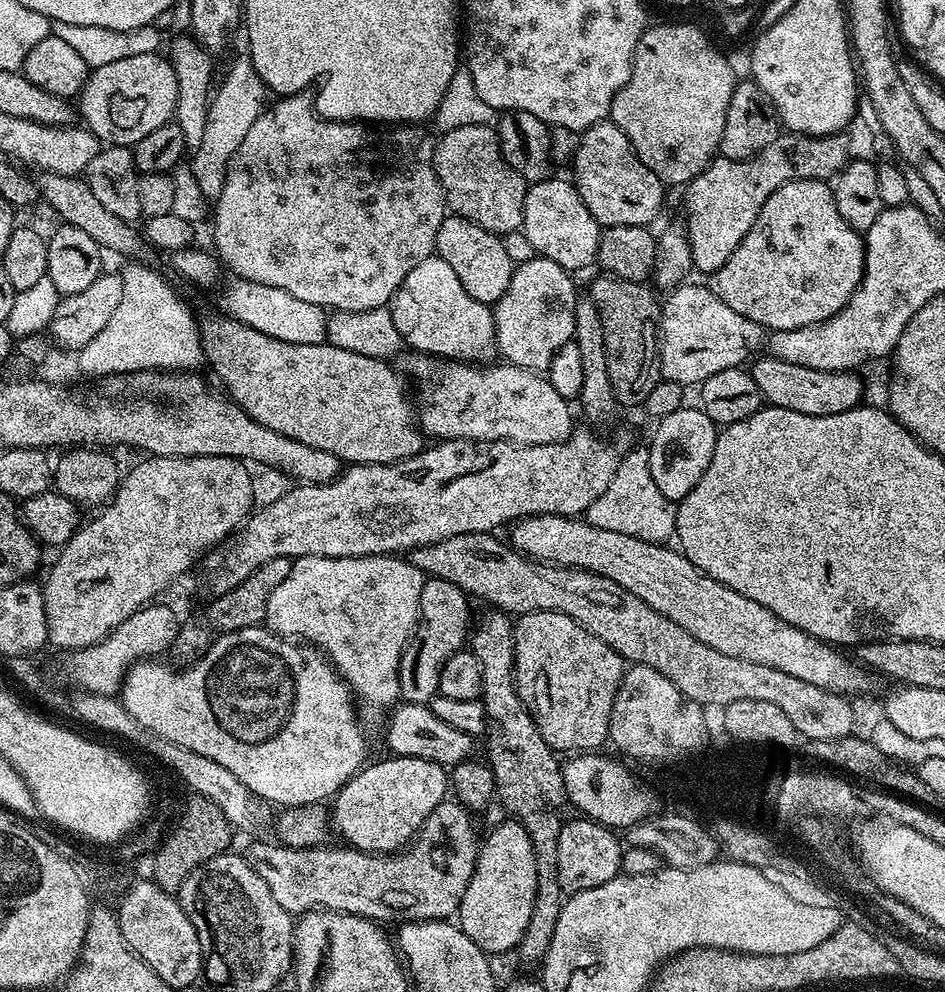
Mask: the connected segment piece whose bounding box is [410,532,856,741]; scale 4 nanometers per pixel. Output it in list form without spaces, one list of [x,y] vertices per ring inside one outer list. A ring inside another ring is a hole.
[[[492,532],[454,534],[454,538],[446,538],[433,544],[419,544],[411,549],[410,563],[418,570],[422,570],[425,577],[456,584],[469,597],[477,596],[480,600],[486,600],[487,605],[516,618],[526,615],[527,612],[566,614],[571,620],[581,624],[587,632],[606,642],[606,646],[614,649],[629,665],[641,664],[670,678],[670,682],[678,686],[680,693],[693,700],[695,704],[727,706],[743,700],[761,700],[778,706],[778,710],[782,710],[782,714],[786,714],[786,718],[794,722],[794,730],[798,730],[805,741],[842,739],[853,735],[852,723],[855,722],[856,716],[848,705],[851,703],[837,692],[827,692],[818,686],[810,686],[810,682],[802,682],[791,674],[782,674],[782,670],[774,670],[774,666],[758,666],[758,662],[746,662],[746,658],[730,658],[730,654],[718,654],[718,650],[706,646],[706,642],[698,642],[694,634],[682,630],[678,622],[670,622],[670,618],[646,606],[642,598],[618,586],[618,582],[581,568],[562,568],[559,564],[537,562],[525,556],[523,552],[516,551],[505,541],[504,544]]]

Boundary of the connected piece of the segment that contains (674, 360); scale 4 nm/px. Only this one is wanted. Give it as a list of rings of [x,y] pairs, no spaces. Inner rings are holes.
[[[707,283],[685,284],[673,287],[663,301],[658,325],[658,363],[661,377],[685,386],[699,386],[710,374],[718,370],[738,368],[745,363],[748,352],[763,345],[766,329],[730,310]]]

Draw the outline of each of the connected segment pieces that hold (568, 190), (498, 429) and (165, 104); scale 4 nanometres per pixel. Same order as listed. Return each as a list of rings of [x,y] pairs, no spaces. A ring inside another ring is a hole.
[[[549,178],[528,184],[528,193],[524,199],[522,236],[528,239],[535,255],[550,258],[550,262],[558,262],[558,266],[576,274],[579,273],[579,268],[595,261],[602,226],[586,210],[576,193],[575,185],[564,180]]]
[[[410,354],[404,360],[403,371],[409,377],[413,376],[414,379],[420,383],[420,404],[418,400],[418,424],[425,433],[429,432],[430,435],[436,436],[437,441],[443,442],[445,440],[474,440],[477,442],[507,442],[517,446],[526,444],[557,444],[562,442],[565,438],[572,435],[574,425],[572,425],[572,412],[570,409],[569,401],[562,398],[562,394],[558,394],[558,390],[554,390],[554,386],[550,386],[550,382],[539,371],[523,368],[517,364],[509,364],[507,362],[488,362],[481,366],[479,363],[463,363],[459,360],[443,359],[439,355],[429,354]]]
[[[134,54],[134,58],[121,58],[119,62],[106,62],[106,66],[91,69],[88,81],[79,94],[78,112],[84,115],[83,123],[89,132],[96,135],[97,140],[105,145],[122,144],[131,146],[142,142],[146,134],[158,130],[158,126],[169,123],[175,114],[175,104],[178,102],[178,80],[175,78],[174,66],[169,57],[164,54]]]

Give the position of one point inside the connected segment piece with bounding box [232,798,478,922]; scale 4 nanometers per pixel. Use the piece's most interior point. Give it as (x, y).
(425, 881)

